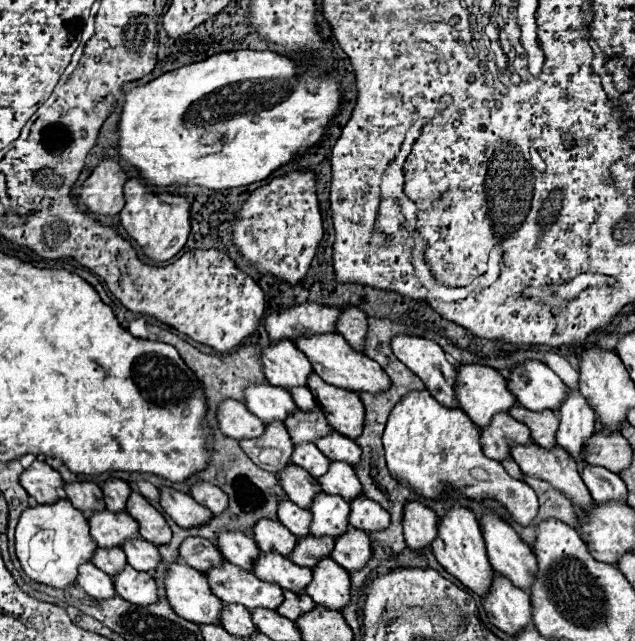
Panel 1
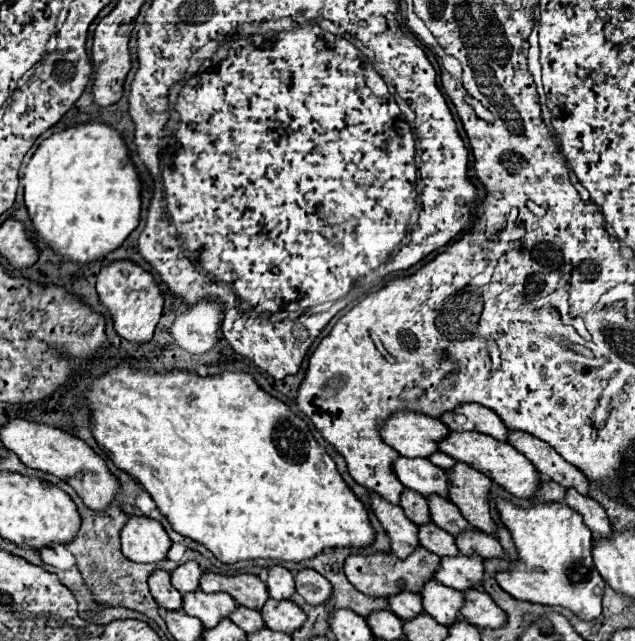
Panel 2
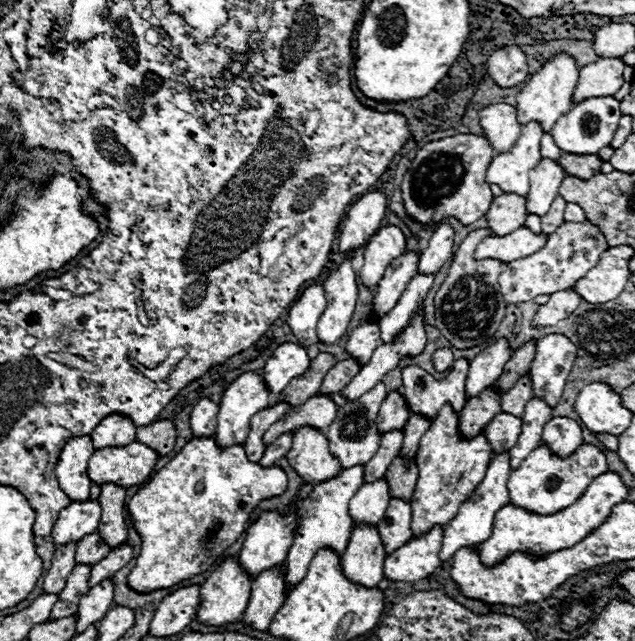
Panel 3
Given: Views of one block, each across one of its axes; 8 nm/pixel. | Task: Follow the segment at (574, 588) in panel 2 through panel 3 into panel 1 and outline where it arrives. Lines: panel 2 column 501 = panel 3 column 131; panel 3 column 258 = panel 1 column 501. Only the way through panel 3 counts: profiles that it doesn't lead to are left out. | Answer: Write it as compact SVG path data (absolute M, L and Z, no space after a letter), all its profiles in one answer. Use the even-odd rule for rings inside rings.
M428 390L408 392L394 406L394 410L390 412L388 422L386 422L384 450L386 450L386 462L388 462L392 476L400 484L408 484L410 488L414 488L416 494L420 494L420 496L440 498L452 490L452 492L458 492L472 500L486 500L486 498L498 500L506 506L506 510L512 514L512 518L522 526L530 524L538 512L538 498L536 498L534 490L526 482L514 480L512 476L508 476L500 462L484 456L482 446L480 446L480 434L478 434L478 428L472 424L472 420L460 408L448 408L448 406L442 406L440 402L436 402L436 398L432 398Z

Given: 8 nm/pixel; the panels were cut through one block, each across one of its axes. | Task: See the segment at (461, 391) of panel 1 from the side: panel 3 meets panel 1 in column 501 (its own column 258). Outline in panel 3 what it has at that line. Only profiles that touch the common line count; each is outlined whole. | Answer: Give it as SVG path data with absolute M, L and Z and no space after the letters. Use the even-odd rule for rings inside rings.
M244 372L240 374L222 394L220 398L220 412L218 412L218 428L216 428L216 442L220 446L232 446L242 444L248 438L250 432L250 418L258 414L260 410L270 406L270 390L260 374L256 372Z

